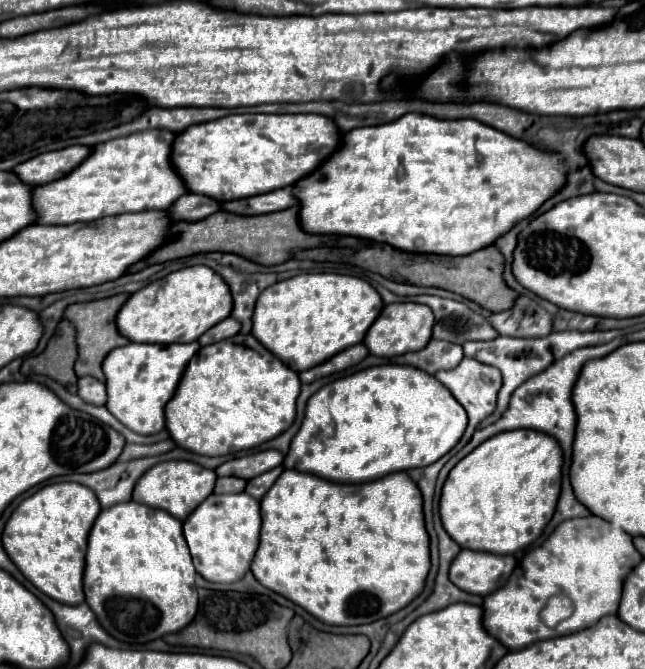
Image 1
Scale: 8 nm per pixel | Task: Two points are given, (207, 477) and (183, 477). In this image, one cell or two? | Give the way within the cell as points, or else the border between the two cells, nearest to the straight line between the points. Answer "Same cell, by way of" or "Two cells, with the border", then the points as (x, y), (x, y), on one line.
Same cell, by way of (195, 479)

